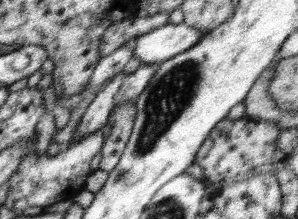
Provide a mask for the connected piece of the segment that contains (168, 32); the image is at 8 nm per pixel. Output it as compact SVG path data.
M184 21L180 24L168 24L151 30L135 38L133 56L140 58L144 65L168 60L195 44L206 35L207 30L189 27Z

